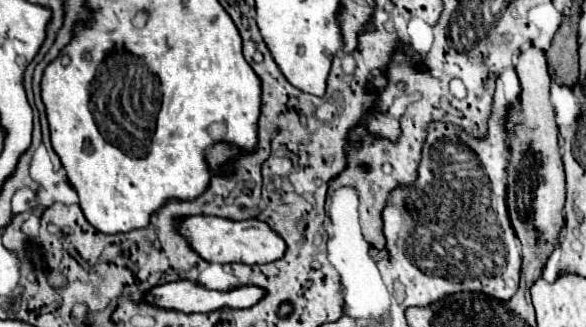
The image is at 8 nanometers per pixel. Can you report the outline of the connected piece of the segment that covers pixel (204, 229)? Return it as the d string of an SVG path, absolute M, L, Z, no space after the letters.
M191 216L179 222L179 234L187 238L187 244L195 254L199 254L207 262L229 264L229 262L243 262L243 264L265 264L273 262L283 256L285 242L263 222L263 220L243 220L233 222L217 216Z

